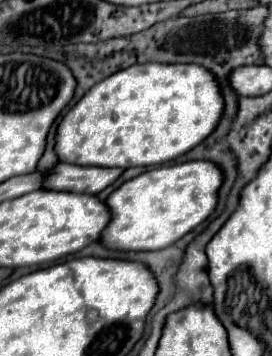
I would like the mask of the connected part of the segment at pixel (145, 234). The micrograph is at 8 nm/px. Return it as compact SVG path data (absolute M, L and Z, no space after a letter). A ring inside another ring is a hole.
M188 161L154 167L114 189L108 195L112 225L104 229L100 243L114 251L158 251L176 243L192 231L216 207L216 193L222 185L222 171L210 161Z

